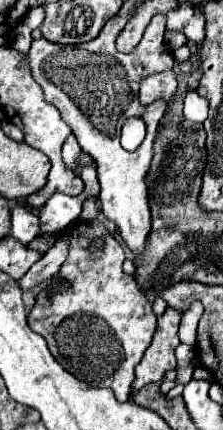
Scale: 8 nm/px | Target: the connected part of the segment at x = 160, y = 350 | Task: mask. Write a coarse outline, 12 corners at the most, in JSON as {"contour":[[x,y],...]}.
{"contour":[[182,312],[158,318],[154,340],[136,366],[134,392],[176,368]]}

